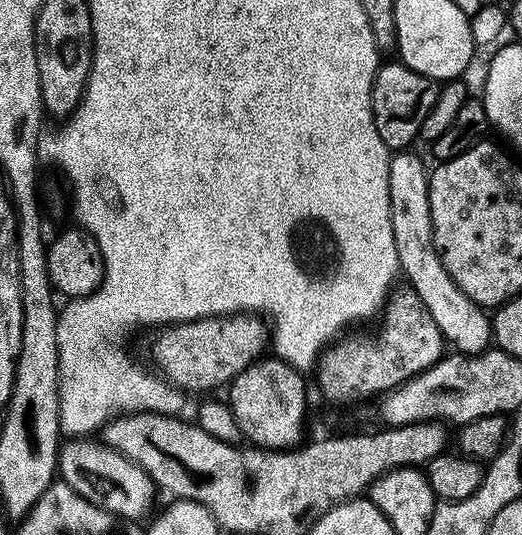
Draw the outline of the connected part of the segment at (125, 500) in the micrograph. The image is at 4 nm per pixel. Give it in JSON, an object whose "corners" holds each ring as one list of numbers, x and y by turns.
{"corners":[[99,439,64,440,59,450,57,473,62,484,77,491,77,495,89,499,89,503,128,519,139,519,146,511,147,500,153,492,149,475,145,475,137,463,125,459,125,455,113,451]]}

